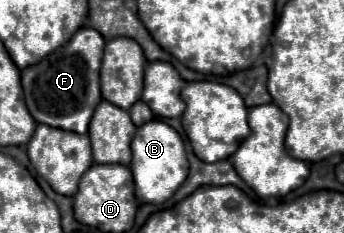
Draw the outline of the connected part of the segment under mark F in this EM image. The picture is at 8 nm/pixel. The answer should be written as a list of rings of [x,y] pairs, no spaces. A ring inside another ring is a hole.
[[[82,26],[66,46],[42,58],[42,62],[22,70],[22,88],[30,114],[36,122],[72,130],[76,134],[88,132],[90,114],[102,100],[100,96],[100,64],[104,38],[90,26]]]

